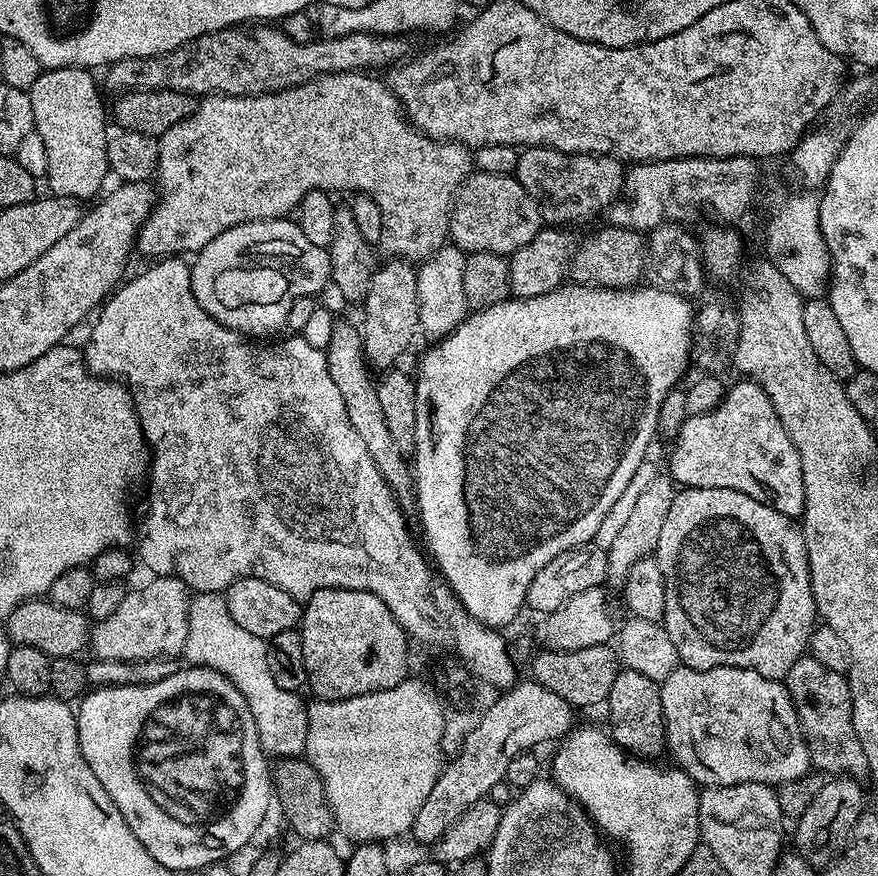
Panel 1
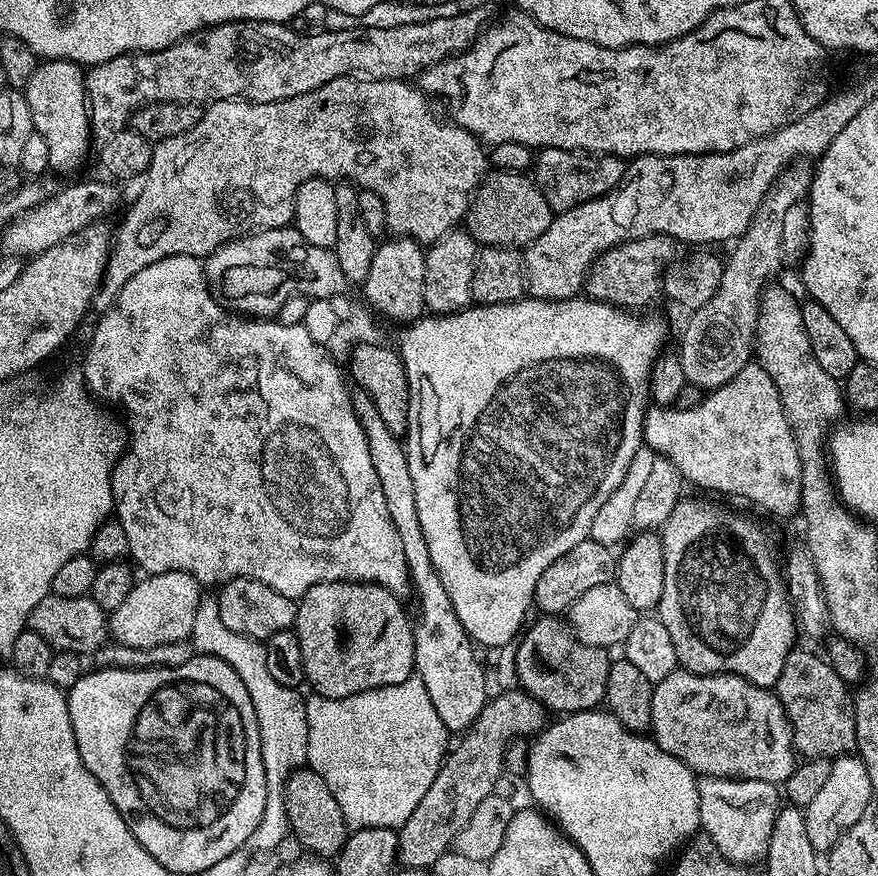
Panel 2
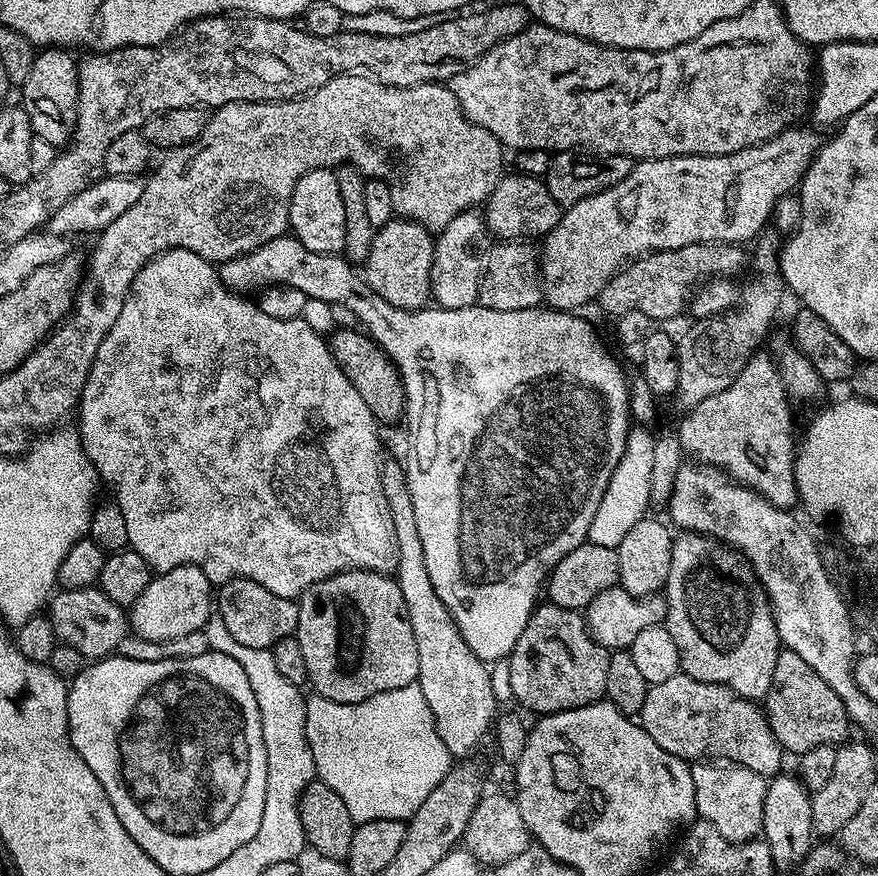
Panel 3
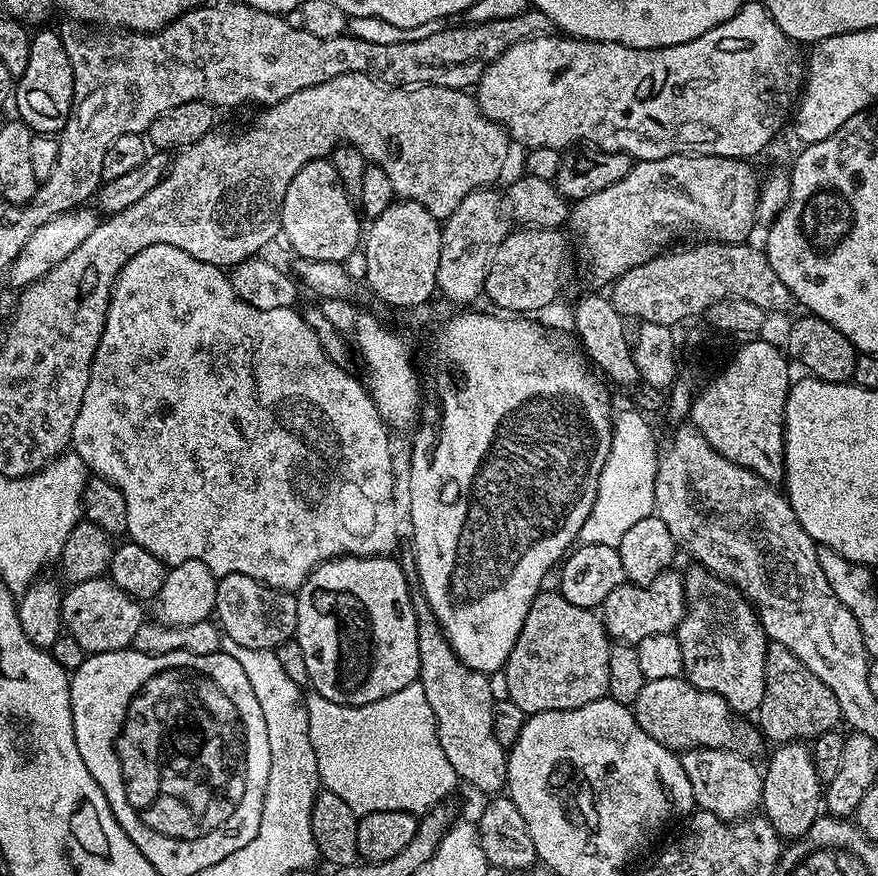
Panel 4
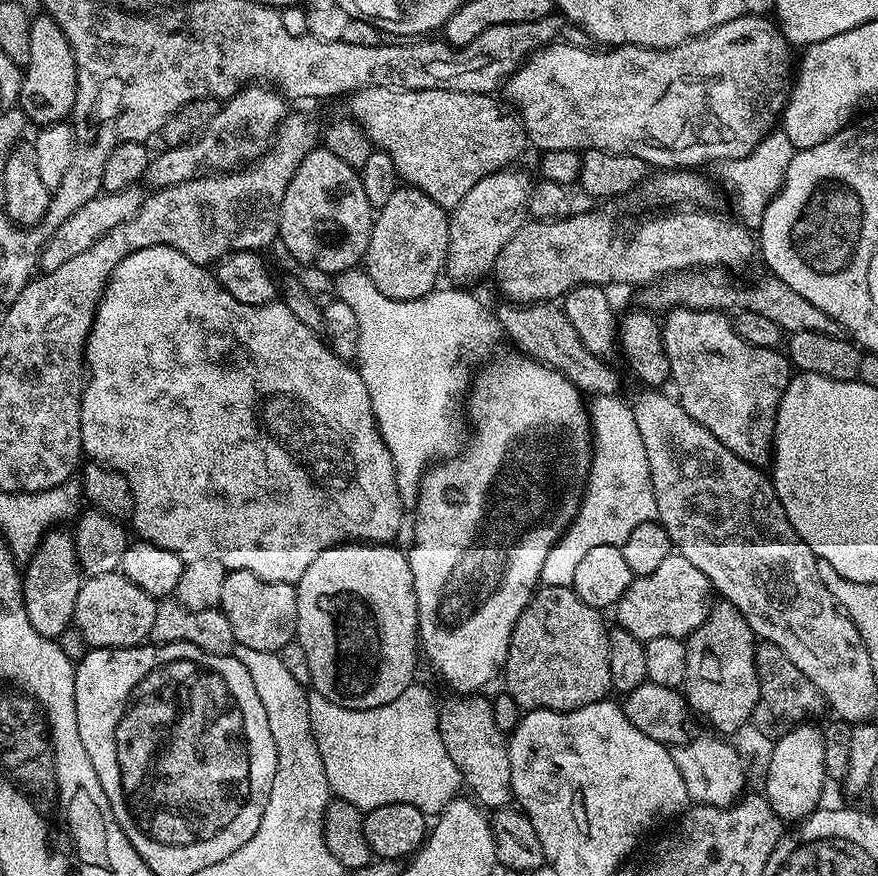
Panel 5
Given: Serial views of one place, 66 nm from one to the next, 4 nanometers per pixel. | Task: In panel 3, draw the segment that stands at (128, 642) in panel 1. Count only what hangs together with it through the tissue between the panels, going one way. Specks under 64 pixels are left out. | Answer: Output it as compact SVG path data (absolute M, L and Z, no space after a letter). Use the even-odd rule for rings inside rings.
M183 564L169 572L153 575L152 580L138 594L138 598L130 605L127 613L131 631L142 638L150 638L154 642L162 642L170 638L182 638L182 634L194 634L203 629L205 622L214 614L214 585L202 570L193 564Z

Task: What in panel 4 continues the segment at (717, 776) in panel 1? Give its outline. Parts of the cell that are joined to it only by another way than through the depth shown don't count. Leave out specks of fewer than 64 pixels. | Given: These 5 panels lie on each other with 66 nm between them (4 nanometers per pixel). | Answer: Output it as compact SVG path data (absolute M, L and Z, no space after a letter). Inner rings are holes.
M658 678L645 682L642 694L634 705L636 721L654 742L683 754L689 748L725 748L731 752L753 754L762 745L762 736L755 723L747 724L743 715L737 714L722 698L713 692L703 692L687 678Z

